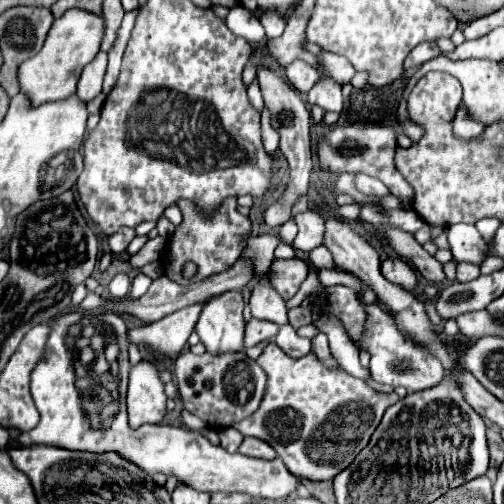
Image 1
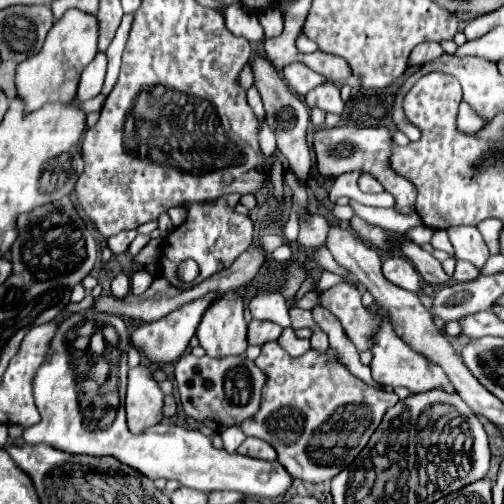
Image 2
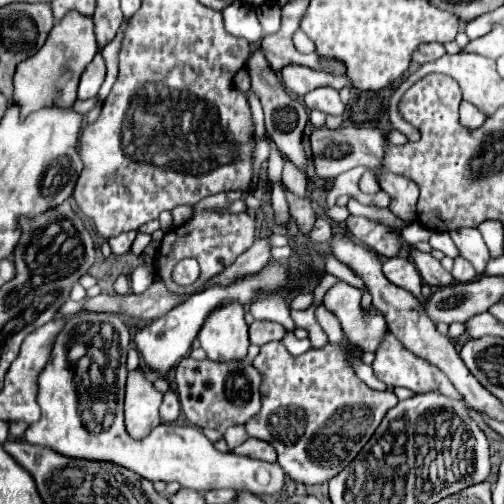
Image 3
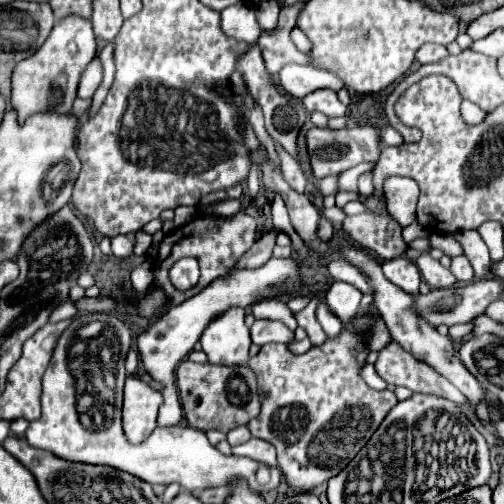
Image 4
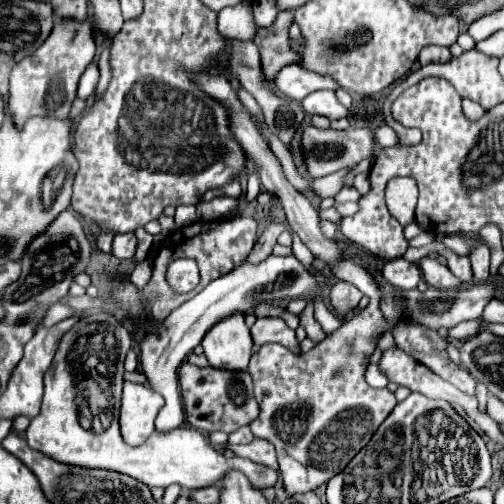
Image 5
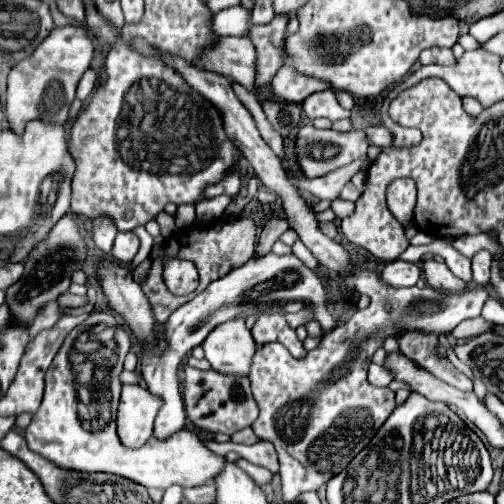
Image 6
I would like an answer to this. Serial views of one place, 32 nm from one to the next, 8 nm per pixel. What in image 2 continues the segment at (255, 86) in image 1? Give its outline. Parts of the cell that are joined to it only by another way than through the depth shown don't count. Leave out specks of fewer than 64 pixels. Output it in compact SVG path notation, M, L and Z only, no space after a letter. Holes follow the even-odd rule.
M254 85L247 91L247 100L252 110L254 110L256 117L258 118L259 130L261 130L265 111L261 97Z

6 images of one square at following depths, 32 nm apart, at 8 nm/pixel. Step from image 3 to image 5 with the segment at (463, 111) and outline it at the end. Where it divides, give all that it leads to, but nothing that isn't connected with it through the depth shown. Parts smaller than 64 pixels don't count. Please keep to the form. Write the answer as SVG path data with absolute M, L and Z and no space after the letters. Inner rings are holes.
M464 100L462 102L462 110L464 110L464 116L468 116L470 122L476 122L484 116L484 108L472 100Z

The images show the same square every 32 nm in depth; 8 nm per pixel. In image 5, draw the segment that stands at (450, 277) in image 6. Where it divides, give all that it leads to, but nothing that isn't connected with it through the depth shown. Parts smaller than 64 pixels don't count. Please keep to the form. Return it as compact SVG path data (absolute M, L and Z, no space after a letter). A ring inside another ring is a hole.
M430 256L420 258L418 260L418 266L422 270L424 280L432 288L456 288L456 286L462 284L460 280L456 280L456 276L450 272L448 266L442 266L438 260L434 260Z

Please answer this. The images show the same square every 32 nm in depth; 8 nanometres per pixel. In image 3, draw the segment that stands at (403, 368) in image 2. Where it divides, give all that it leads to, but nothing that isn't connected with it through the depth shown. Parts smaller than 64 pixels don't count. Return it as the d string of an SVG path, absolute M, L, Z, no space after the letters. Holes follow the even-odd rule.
M388 328L374 354L376 354L376 358L372 362L374 376L378 380L382 380L386 386L392 386L392 388L404 386L404 388L410 388L412 392L436 392L438 390L438 392L444 392L446 396L460 398L460 394L452 386L452 382L444 376L444 372L440 372L440 368L436 368L434 364L428 364L428 360L422 360L420 356L408 352L408 348L404 348L404 344L400 340L396 340L396 336Z

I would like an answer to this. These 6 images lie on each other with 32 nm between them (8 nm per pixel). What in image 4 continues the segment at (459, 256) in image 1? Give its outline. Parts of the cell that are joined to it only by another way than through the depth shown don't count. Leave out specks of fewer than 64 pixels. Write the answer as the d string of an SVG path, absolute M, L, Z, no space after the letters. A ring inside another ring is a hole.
M478 230L454 232L454 236L456 236L456 242L462 246L464 256L470 260L470 264L474 268L474 280L486 278L488 276L490 254L488 254L488 246L484 244L484 240L478 234Z

